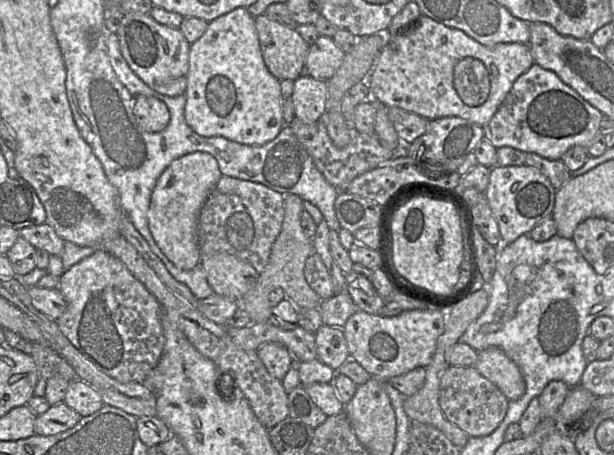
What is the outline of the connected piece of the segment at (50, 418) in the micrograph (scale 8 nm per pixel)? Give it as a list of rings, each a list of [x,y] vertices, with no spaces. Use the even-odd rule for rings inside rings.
[[[64,401],[52,405],[45,413],[37,415],[35,433],[43,436],[55,435],[73,428],[82,418]]]

